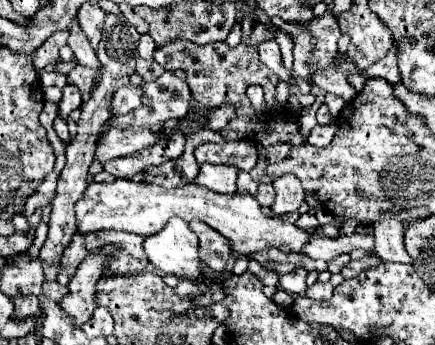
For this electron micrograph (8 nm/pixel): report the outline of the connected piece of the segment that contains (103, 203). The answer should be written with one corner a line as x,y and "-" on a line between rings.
118,179
114,183
90,183
76,203
76,221
78,231
128,231
138,235
154,235
168,223
170,217
180,217
186,223
200,219
202,223
210,225
218,231
224,239
228,239
230,249
234,253
248,253
254,255
268,247
288,247
290,251
298,253
310,239
310,231
298,229
292,223
282,219
266,217
258,205
258,201
248,193
232,193
232,195
218,195
208,191
208,187
200,185
184,185
180,189
166,189
160,185
148,183
134,183
126,179

